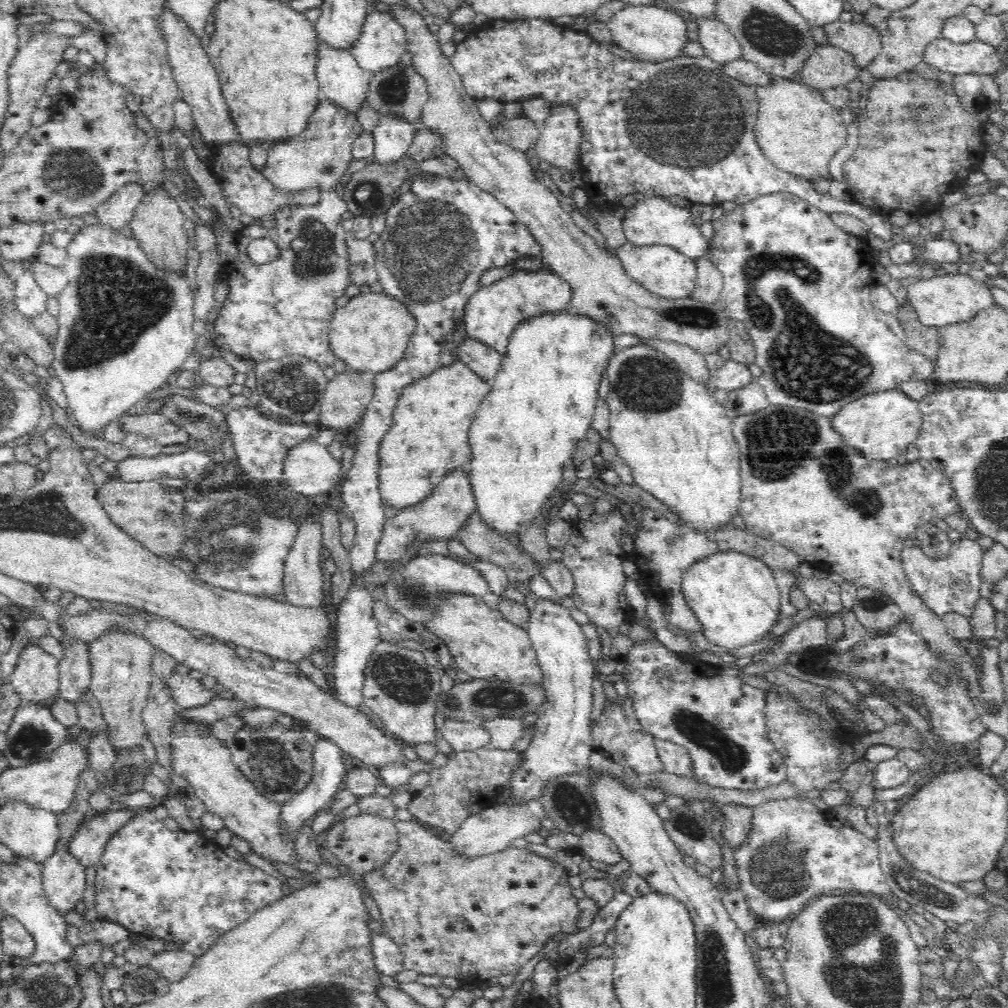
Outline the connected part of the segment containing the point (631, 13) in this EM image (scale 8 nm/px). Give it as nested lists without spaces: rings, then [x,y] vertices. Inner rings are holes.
[[[627,5],[607,22],[613,40],[624,50],[638,57],[639,61],[673,60],[682,56],[687,38],[687,24],[680,15],[667,6]]]

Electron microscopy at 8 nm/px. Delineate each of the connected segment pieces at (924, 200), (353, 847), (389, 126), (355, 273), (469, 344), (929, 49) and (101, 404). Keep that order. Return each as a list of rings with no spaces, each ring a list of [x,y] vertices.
[[[906,71],[892,78],[873,79],[864,83],[861,87],[861,101],[859,102],[859,144],[858,150],[844,163],[842,168],[842,179],[848,186],[854,203],[873,208],[876,212],[889,216],[895,210],[907,210],[916,216],[929,214],[938,210],[942,197],[947,193],[963,185],[972,171],[978,170],[983,156],[985,155],[985,144],[982,140],[984,124],[976,120],[969,112],[964,110],[960,104],[953,86],[950,83],[942,83],[938,79],[924,79],[915,71]]]
[[[359,815],[340,820],[338,824],[331,825],[321,838],[326,848],[329,848],[343,864],[355,874],[368,874],[379,871],[399,850],[399,830],[392,820],[372,816]]]
[[[381,119],[372,133],[375,144],[373,162],[382,166],[402,162],[415,137],[414,126],[400,119]]]
[[[351,238],[347,242],[350,252],[350,275],[357,287],[372,286],[379,282],[375,268],[375,248],[373,242]]]
[[[468,336],[462,343],[456,343],[456,345],[458,359],[474,371],[482,381],[488,383],[490,389],[494,388],[493,384],[500,370],[503,356],[493,348],[477,343]]]
[[[944,37],[937,38],[926,46],[923,62],[953,75],[994,75],[1002,67],[997,50],[978,39],[953,43]]]
[[[74,217],[71,224],[75,237],[67,246],[68,258],[64,265],[68,284],[57,297],[60,330],[50,365],[62,381],[67,397],[67,408],[64,410],[68,425],[76,426],[76,430],[80,430],[84,436],[96,437],[102,436],[113,420],[135,411],[139,402],[162,388],[194,351],[195,299],[180,275],[157,272],[132,237],[112,233],[100,225],[85,225],[80,217]]]

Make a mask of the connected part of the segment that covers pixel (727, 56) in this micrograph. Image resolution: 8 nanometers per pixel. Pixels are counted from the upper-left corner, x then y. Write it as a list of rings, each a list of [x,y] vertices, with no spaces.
[[[696,16],[698,42],[705,51],[705,57],[722,65],[742,57],[738,39],[730,29],[713,16]]]

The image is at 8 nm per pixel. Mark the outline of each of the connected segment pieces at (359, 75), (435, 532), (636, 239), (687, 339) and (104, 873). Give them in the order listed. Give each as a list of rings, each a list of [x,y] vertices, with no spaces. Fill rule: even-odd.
[[[321,44],[319,51],[317,81],[320,85],[322,98],[332,103],[336,110],[344,111],[344,115],[348,115],[348,118],[359,120],[359,112],[367,104],[369,84],[371,83],[369,74],[362,70],[350,51],[334,52]]]
[[[462,466],[452,468],[426,499],[387,519],[382,537],[374,550],[376,562],[385,564],[395,562],[405,555],[405,551],[410,548],[415,536],[420,533],[425,541],[444,540],[446,542],[451,537],[456,537],[456,530],[460,530],[464,526],[466,518],[475,511],[475,508],[468,474]]]
[[[659,195],[648,196],[641,203],[629,209],[623,220],[623,232],[627,240],[634,247],[672,247],[682,257],[689,258],[693,263],[699,262],[704,257],[709,257],[709,241],[704,239],[698,225],[692,221],[692,210],[679,205],[673,205],[670,201]]]
[[[392,4],[388,14],[392,15],[392,19],[404,29],[406,51],[412,56],[411,65],[416,74],[424,79],[425,90],[429,94],[428,100],[423,106],[422,124],[432,131],[432,135],[436,135],[436,139],[440,139],[440,150],[443,154],[459,162],[463,172],[470,176],[476,184],[486,188],[488,192],[494,193],[508,208],[512,209],[512,212],[515,212],[520,220],[524,221],[524,224],[530,225],[531,232],[534,232],[539,243],[543,244],[543,262],[550,263],[552,269],[558,273],[558,277],[570,284],[572,293],[574,293],[572,306],[578,310],[580,315],[604,328],[606,336],[610,336],[611,339],[623,334],[632,334],[641,339],[660,338],[664,341],[690,347],[702,356],[714,355],[718,353],[720,346],[727,345],[730,342],[730,318],[726,316],[719,303],[707,304],[694,298],[664,300],[649,294],[638,284],[634,284],[613,252],[609,249],[604,251],[600,249],[596,245],[596,241],[584,233],[574,223],[569,213],[560,207],[558,197],[544,185],[542,179],[536,177],[535,170],[528,161],[531,152],[514,148],[495,135],[491,122],[486,121],[480,115],[480,110],[476,106],[476,99],[466,92],[463,76],[460,76],[452,64],[451,58],[442,52],[436,34],[433,34],[428,28],[430,21],[424,19],[419,10],[406,8],[402,4]]]
[[[152,812],[148,815],[140,816],[134,824],[130,824],[128,827],[124,827],[123,830],[118,831],[111,842],[107,844],[103,858],[94,866],[97,871],[94,884],[96,886],[94,906],[100,918],[119,924],[136,936],[143,935],[150,938],[162,938],[164,942],[174,942],[175,946],[181,951],[192,953],[197,957],[206,954],[218,939],[228,934],[233,928],[238,927],[239,924],[246,923],[255,912],[262,911],[264,907],[280,902],[286,896],[284,895],[284,888],[282,888],[284,884],[278,878],[262,872],[260,868],[252,864],[226,855],[224,849],[209,834],[199,834],[189,827],[172,831],[166,828],[163,821],[157,820]]]

